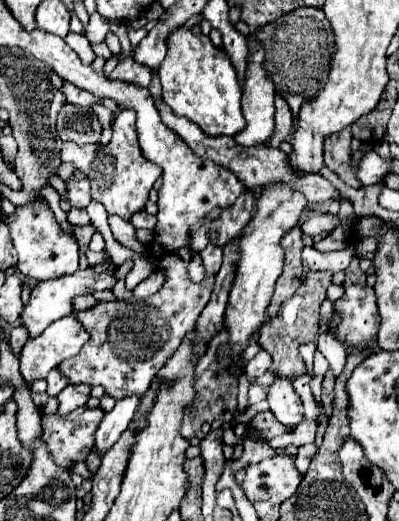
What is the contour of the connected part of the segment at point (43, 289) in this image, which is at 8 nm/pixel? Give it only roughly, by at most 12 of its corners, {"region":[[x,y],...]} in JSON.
{"region":[[112,259],[40,281],[20,313],[28,337],[74,311],[76,297],[112,289]]}

